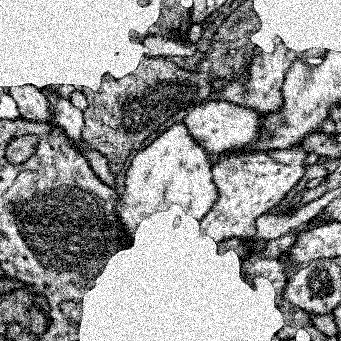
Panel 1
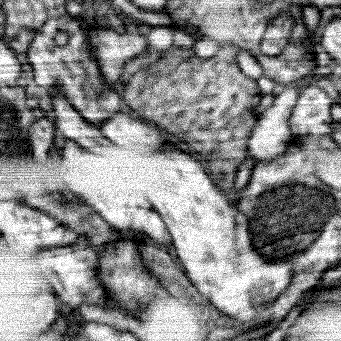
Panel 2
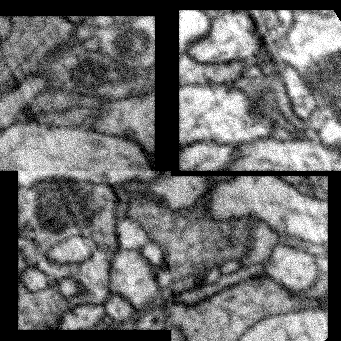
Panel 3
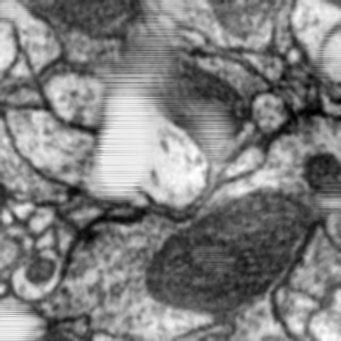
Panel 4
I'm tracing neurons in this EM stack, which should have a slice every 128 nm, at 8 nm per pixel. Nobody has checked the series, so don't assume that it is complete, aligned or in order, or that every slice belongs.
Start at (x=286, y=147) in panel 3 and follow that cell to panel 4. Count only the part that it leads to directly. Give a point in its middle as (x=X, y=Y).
(x=38, y=38)

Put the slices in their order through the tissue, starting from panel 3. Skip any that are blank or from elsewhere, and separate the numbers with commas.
3, 2, 1, 4

